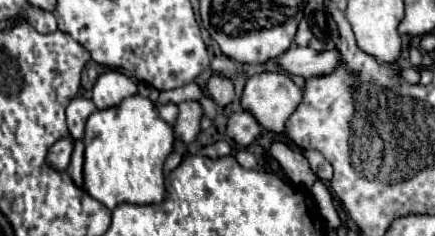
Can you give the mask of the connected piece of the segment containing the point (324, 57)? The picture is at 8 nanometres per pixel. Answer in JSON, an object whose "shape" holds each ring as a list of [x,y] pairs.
{"shape":[[[292,45],[286,53],[278,57],[276,63],[290,75],[318,77],[324,73],[332,73],[332,69],[338,65],[338,59],[340,59],[338,51],[316,53],[314,49]]]}

